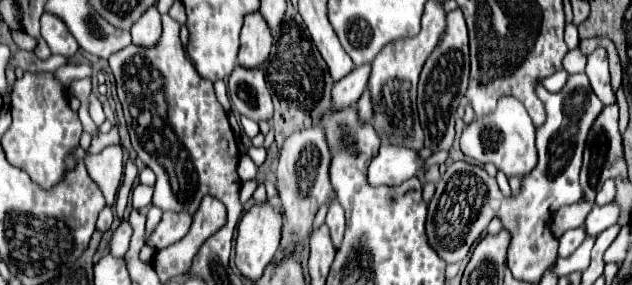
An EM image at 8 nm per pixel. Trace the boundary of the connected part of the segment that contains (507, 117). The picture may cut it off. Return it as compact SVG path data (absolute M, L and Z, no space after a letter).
M502 96L496 104L496 110L480 120L472 120L464 126L460 136L460 150L478 164L492 162L506 176L526 176L536 166L536 146L534 146L534 124L520 104L512 96Z

